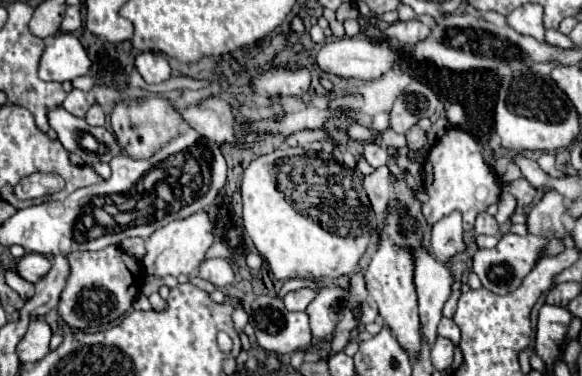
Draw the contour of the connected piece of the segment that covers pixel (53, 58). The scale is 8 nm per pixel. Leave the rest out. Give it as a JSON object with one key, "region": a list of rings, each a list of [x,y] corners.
{"region":[[[60,32],[54,42],[46,46],[40,60],[40,78],[66,82],[78,76],[86,76],[92,68],[92,60],[86,48],[74,34]]]}

